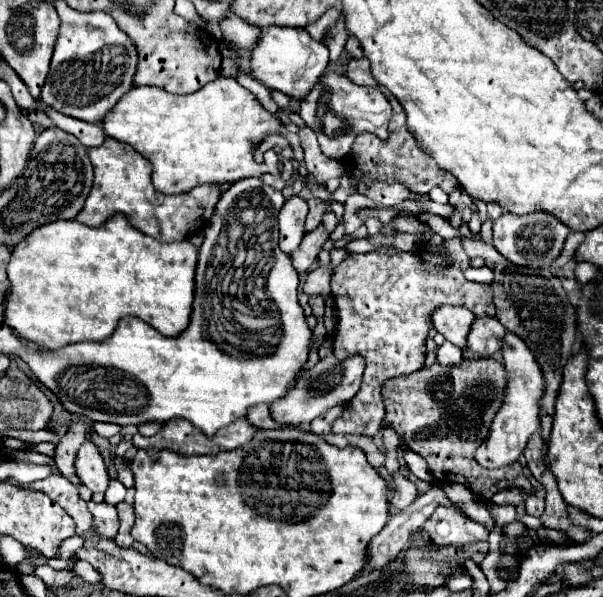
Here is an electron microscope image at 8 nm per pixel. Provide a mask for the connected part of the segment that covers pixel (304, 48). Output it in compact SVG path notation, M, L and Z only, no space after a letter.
M266 28L260 42L252 50L252 76L272 90L280 90L292 98L302 100L320 80L328 66L328 48L318 40L308 40L304 28Z

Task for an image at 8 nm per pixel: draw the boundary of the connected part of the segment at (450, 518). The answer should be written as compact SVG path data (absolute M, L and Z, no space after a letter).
M440 506L426 520L424 530L434 544L466 544L488 540L486 526L470 520L454 506Z

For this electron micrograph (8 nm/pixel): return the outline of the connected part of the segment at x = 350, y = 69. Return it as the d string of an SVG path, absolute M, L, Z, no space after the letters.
M352 58L352 60L348 60L346 76L348 76L348 80L352 80L358 86L376 86L376 80L374 80L374 76L370 72L368 58L360 58L360 60Z

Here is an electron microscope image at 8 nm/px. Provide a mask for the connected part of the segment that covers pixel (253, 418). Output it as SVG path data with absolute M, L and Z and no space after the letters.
M260 403L255 406L250 407L248 410L248 420L254 428L259 429L274 429L274 428L291 428L292 426L281 425L276 422L272 422L272 417L268 409L266 409L267 404Z

